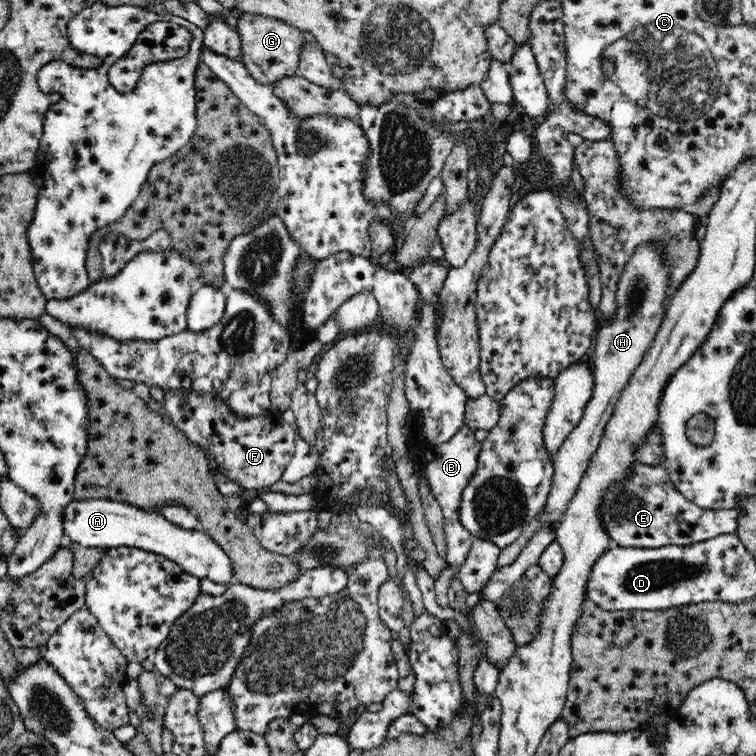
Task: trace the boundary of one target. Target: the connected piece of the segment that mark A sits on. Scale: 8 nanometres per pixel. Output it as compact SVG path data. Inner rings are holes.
M110 499L72 500L62 512L64 547L74 548L74 543L88 548L114 548L125 546L141 548L174 561L186 572L199 579L208 579L218 584L237 582L230 557L224 549L203 530L186 530L170 522L157 510L140 507Z

